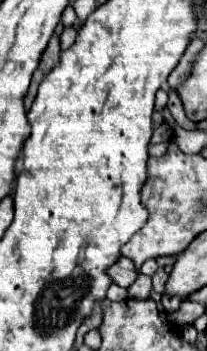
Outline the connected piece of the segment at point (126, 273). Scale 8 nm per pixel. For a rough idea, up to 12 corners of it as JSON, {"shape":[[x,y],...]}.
{"shape":[[128,257],[108,269],[116,285],[130,287],[138,277]]}

